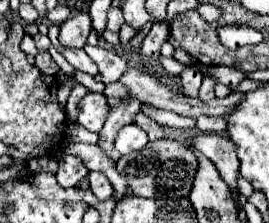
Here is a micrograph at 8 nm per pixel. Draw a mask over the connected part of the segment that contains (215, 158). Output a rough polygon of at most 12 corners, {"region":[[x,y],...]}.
{"region":[[201,133],[191,145],[215,163],[239,193],[239,159],[231,139]]}

